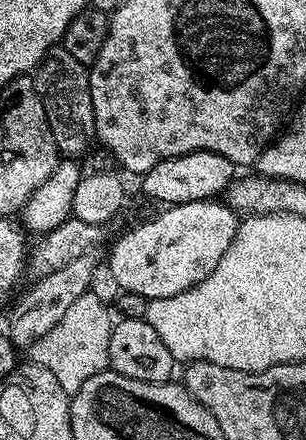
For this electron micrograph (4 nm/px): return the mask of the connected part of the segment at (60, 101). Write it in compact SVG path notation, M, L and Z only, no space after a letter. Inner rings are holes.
M53 49L40 62L34 72L36 92L40 95L40 104L46 109L46 121L50 121L50 133L54 133L56 150L64 157L84 157L89 154L88 142L96 139L96 122L94 121L94 105L90 101L89 68L82 62L70 57L63 49Z

